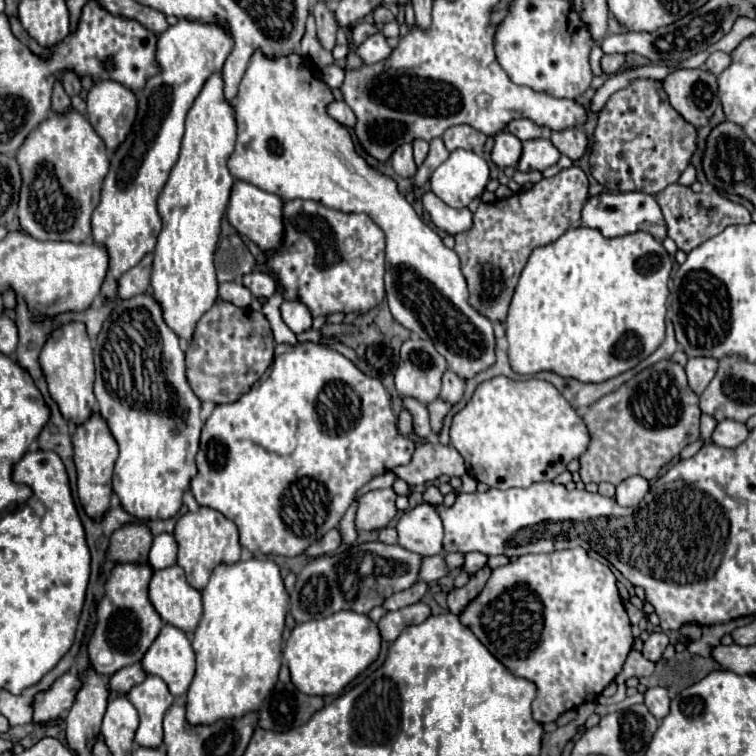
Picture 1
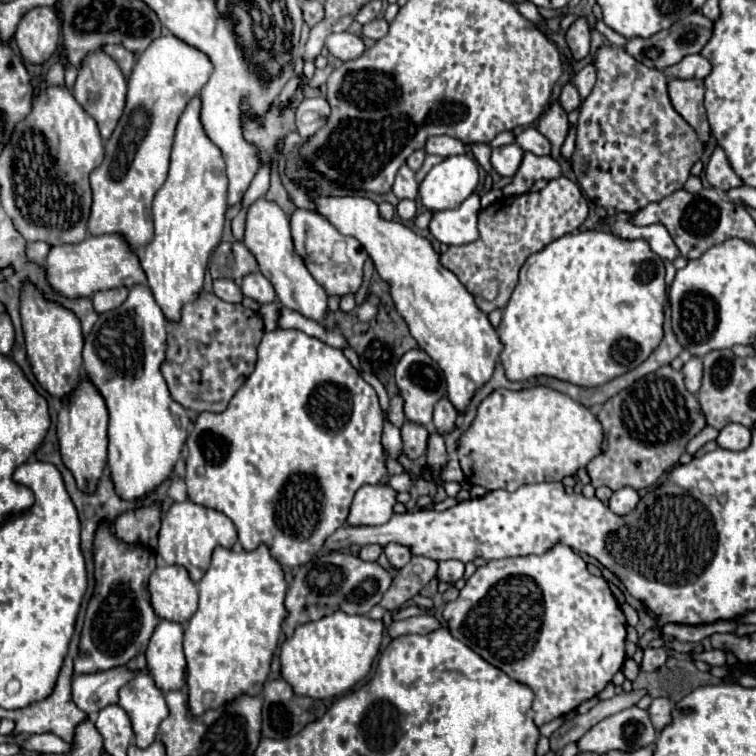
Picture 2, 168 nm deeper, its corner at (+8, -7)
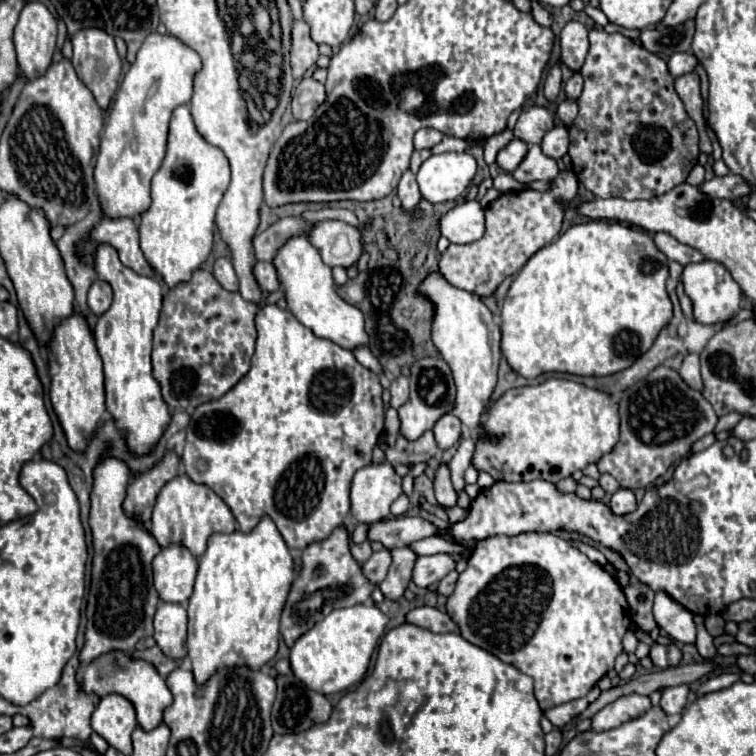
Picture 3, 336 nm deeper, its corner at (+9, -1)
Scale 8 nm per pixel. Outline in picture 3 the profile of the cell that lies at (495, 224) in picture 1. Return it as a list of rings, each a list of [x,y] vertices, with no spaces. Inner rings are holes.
[[[571,170],[559,172],[549,192],[523,188],[519,192],[501,194],[485,210],[485,216],[487,216],[485,236],[473,244],[463,244],[463,246],[451,244],[447,252],[441,256],[441,262],[439,262],[441,274],[455,288],[463,288],[479,296],[493,294],[505,276],[517,274],[537,250],[551,244],[551,240],[561,232],[561,222],[565,214],[565,210],[557,204],[557,200],[563,198],[565,202],[571,202],[575,196],[577,196],[577,178]],[[463,276],[473,276],[469,278],[471,282],[469,288],[461,280]]]

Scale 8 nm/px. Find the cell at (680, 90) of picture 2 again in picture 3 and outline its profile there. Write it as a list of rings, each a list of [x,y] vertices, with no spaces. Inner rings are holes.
[[[697,72],[675,78],[675,90],[677,90],[679,98],[683,100],[687,114],[697,124],[697,130],[699,130],[699,136],[701,136],[701,142],[699,142],[701,152],[711,154],[713,146],[711,146],[711,140],[707,136],[707,124],[705,124],[705,118],[703,118],[703,98],[701,98],[701,86],[699,86]]]

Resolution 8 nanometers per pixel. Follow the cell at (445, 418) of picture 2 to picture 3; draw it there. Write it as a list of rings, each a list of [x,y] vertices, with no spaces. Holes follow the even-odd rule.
[[[445,414],[433,428],[435,440],[441,450],[451,448],[461,438],[461,422],[453,414]]]

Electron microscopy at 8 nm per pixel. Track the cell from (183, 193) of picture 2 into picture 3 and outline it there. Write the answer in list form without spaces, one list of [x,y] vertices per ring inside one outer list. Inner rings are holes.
[[[177,106],[169,124],[169,142],[167,154],[161,168],[155,172],[151,180],[151,206],[141,214],[139,234],[141,234],[141,250],[149,264],[165,278],[167,286],[173,288],[179,282],[191,278],[193,270],[197,270],[209,256],[213,246],[213,228],[215,228],[215,212],[217,206],[229,186],[229,162],[225,154],[203,140],[197,132],[189,106]]]

